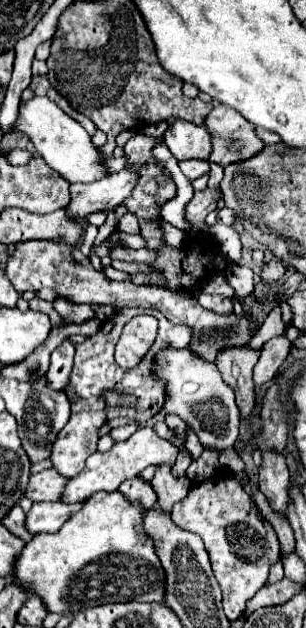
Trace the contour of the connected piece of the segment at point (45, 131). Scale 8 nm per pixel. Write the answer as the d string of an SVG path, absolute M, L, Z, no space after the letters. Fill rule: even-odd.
M35 96L19 104L19 130L31 138L35 150L43 156L43 160L69 182L93 182L107 176L105 168L101 166L103 156L93 146L91 136L83 130L79 122L67 116L49 98Z

